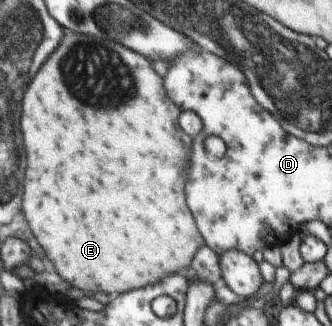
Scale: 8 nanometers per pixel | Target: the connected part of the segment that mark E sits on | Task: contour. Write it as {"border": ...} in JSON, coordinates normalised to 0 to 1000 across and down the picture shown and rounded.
{"border":[[[199,89],[196,117],[184,123],[178,147],[148,172],[130,209],[108,221],[75,282],[63,405],[81,466],[81,528],[72,540],[63,666],[81,675],[99,709],[102,748],[123,752],[136,767],[142,791],[160,807],[178,847],[253,905],[310,896],[340,920],[361,902],[473,871],[509,844],[563,837],[587,773],[620,748],[563,632],[557,595],[578,475],[578,426],[539,383],[539,350],[548,344],[542,325],[509,301],[494,267],[494,239],[467,221],[455,196],[449,181],[352,126],[247,107]]]}

